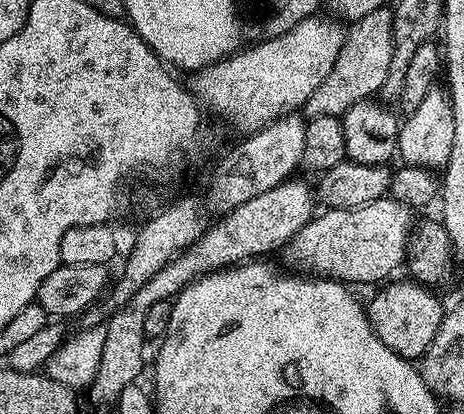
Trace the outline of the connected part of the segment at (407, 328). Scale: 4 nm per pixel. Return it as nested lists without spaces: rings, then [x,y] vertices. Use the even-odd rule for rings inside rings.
[[[395,279],[393,282],[386,282],[377,289],[378,293],[371,298],[366,308],[366,316],[370,320],[372,330],[396,354],[411,362],[417,361],[426,355],[428,346],[432,346],[432,338],[440,330],[440,322],[444,315],[444,307],[433,296],[429,287],[423,286],[413,279]],[[394,283],[395,284],[390,284]],[[382,288],[382,289],[381,289]]]

